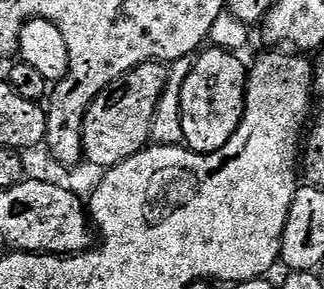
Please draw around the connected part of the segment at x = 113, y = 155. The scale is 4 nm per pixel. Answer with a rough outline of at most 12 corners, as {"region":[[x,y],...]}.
{"region":[[138,64],[91,103],[86,163],[106,170],[151,140],[168,65]]}

